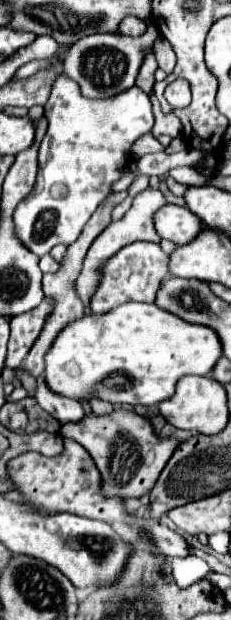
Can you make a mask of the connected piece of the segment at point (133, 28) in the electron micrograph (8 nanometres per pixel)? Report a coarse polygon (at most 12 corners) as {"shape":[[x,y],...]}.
{"shape":[[126,18],[120,26],[126,36],[142,36],[146,24],[140,18]]}

